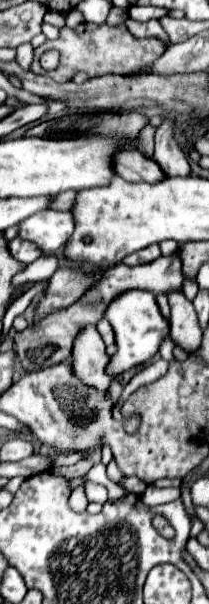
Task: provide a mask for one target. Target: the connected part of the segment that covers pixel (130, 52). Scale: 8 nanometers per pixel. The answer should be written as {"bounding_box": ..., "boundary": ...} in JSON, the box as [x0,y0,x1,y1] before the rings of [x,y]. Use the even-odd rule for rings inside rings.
{"bounding_box":[31,23,165,83],"boundary":[[[81,23],[77,29],[63,27],[57,41],[45,41],[41,47],[37,47],[35,59],[31,63],[31,71],[37,75],[49,75],[59,83],[69,81],[79,71],[87,73],[89,77],[101,77],[107,73],[125,75],[129,71],[137,71],[141,67],[151,65],[155,59],[159,59],[163,55],[163,51],[165,51],[165,45],[159,39],[135,39],[125,25],[119,25],[119,27],[99,25],[97,27],[93,23]],[[49,49],[59,51],[59,65],[53,71],[43,71],[39,65],[39,57]]]}

